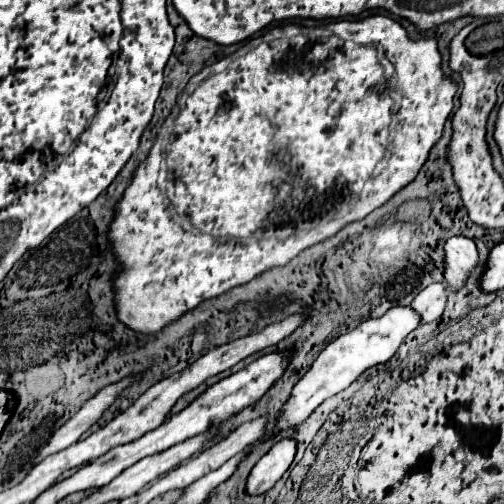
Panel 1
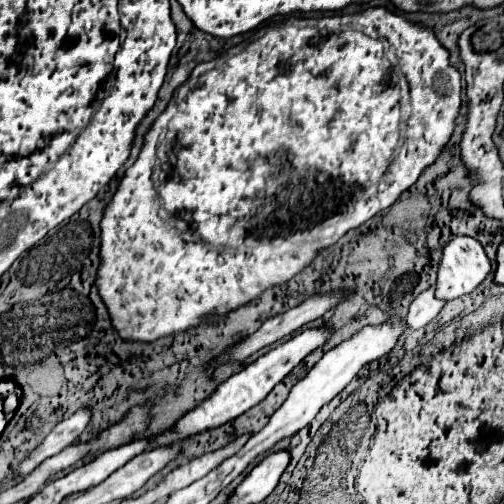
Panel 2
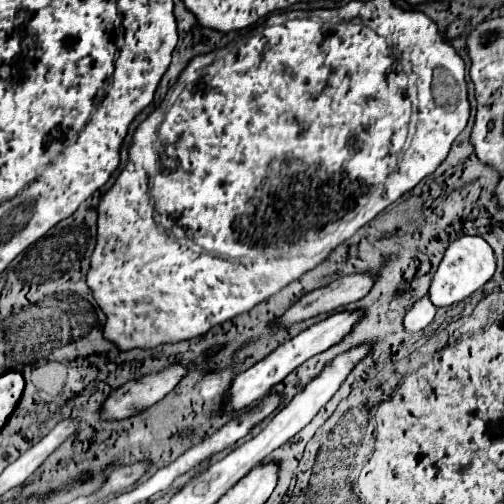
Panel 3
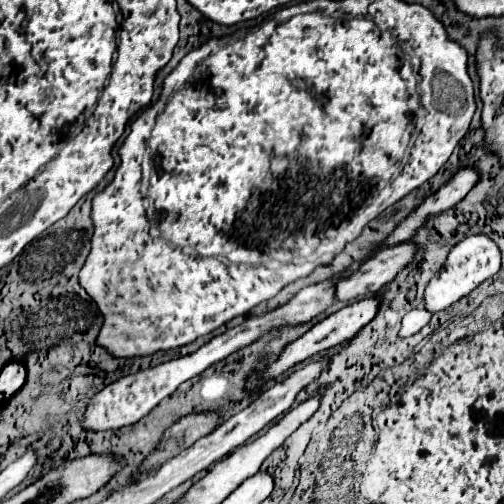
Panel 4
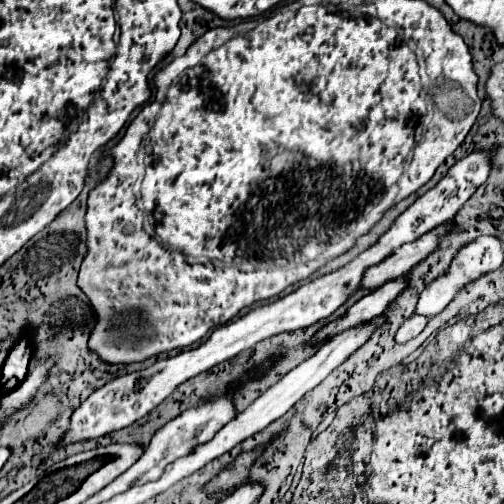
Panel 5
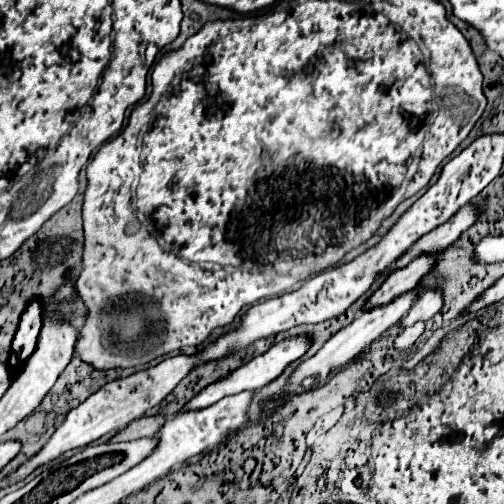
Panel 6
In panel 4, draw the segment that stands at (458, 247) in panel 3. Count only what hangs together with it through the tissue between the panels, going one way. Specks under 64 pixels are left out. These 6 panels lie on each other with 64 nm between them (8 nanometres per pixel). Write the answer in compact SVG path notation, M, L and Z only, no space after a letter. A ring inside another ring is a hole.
M488 236L464 238L462 242L458 242L452 248L442 270L436 272L436 276L428 282L426 292L424 292L424 308L428 308L428 312L436 314L436 312L452 306L466 294L470 294L478 284L492 278L498 270L500 270L500 248L496 246L496 242L492 238L488 238Z

